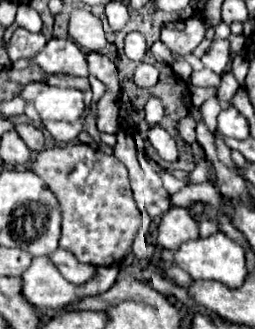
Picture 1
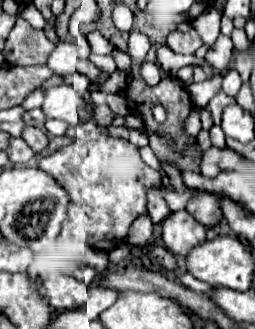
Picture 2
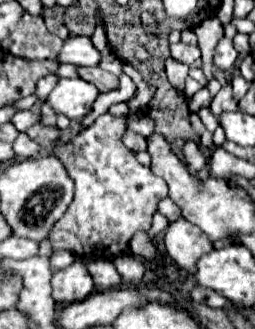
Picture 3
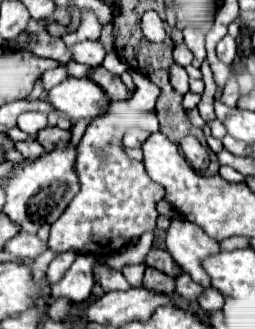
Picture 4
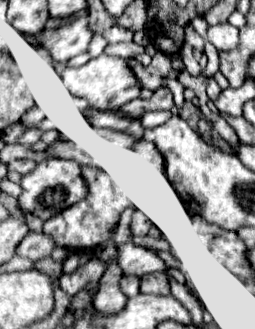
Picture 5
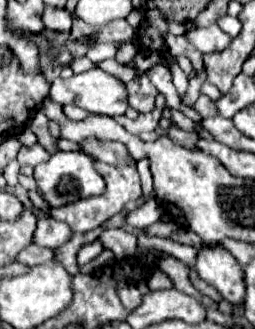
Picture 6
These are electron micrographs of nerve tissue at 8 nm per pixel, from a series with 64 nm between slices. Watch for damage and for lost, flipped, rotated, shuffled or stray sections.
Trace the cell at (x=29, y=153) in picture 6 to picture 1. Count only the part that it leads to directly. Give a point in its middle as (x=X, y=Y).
(x=15, y=152)

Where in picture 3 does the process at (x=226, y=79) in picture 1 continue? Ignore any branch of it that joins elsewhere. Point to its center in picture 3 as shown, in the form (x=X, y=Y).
(x=240, y=87)

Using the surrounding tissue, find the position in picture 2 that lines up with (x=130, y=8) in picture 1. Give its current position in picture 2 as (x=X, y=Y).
(x=132, y=10)

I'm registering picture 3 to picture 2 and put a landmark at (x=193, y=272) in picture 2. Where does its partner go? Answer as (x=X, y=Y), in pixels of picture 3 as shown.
(x=194, y=280)

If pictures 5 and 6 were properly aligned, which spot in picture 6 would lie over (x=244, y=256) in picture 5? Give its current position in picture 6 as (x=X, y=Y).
(x=230, y=269)

